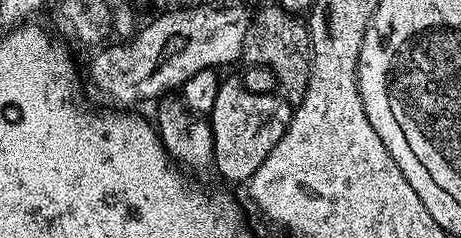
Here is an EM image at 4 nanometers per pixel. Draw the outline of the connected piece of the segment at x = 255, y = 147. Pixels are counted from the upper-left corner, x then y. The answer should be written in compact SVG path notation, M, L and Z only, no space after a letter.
M224 79L217 90L217 102L213 102L213 110L209 113L215 147L214 171L219 171L227 180L250 181L285 134L292 111L292 105L282 95L250 92L241 81Z

